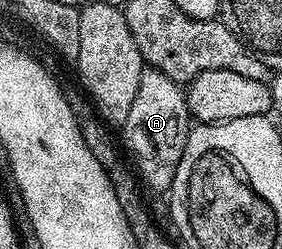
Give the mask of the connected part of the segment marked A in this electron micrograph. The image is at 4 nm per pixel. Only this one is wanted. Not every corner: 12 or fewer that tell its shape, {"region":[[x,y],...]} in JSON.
{"region":[[144,67],[121,129],[144,185],[170,189],[193,117]]}

